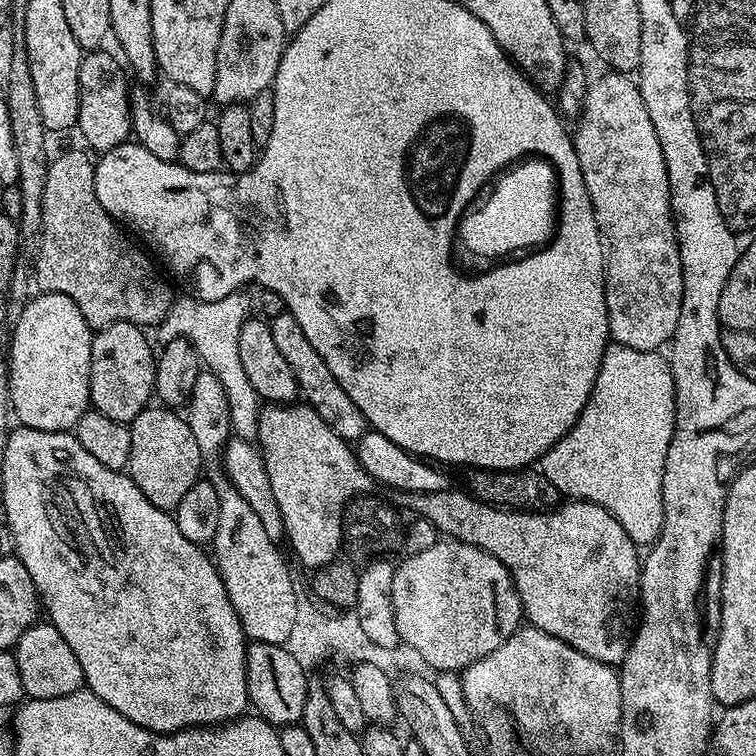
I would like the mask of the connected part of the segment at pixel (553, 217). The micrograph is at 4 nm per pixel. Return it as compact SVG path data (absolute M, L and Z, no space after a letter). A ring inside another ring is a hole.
M544 152L532 168L516 168L516 172L496 188L496 200L492 200L492 204L472 204L472 195L468 193L464 204L466 216L508 216L508 236L500 236L500 228L488 224L488 220L472 220L472 224L466 220L464 238L468 244L484 254L506 254L518 250L518 246L536 248L550 234L560 234L560 228L564 228L564 204L560 204L560 212L552 212L552 208L556 208L556 184L552 184L556 169L555 160Z

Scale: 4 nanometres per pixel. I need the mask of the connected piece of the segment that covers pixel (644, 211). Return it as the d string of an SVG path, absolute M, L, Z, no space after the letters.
M623 72L605 73L601 80L589 83L578 115L580 125L576 132L574 128L574 143L606 249L608 335L622 346L655 352L675 334L684 297L668 171L639 83Z

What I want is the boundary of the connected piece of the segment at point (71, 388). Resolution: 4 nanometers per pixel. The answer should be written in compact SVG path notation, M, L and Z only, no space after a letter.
M40 292L39 295L27 301L23 307L25 308L20 312L20 318L16 322L16 330L12 336L12 360L10 359L10 369L8 371L9 388L12 394L12 411L15 419L23 427L37 428L38 430L46 430L47 432L67 432L75 429L78 418L82 418L82 414L89 411L92 398L90 394L90 374L92 373L93 329L89 328L82 310L78 310L78 306L70 298L66 298L66 294Z

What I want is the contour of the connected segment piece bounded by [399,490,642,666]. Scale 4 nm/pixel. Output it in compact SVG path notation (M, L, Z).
M445 490L442 492L410 492L399 497L401 509L409 508L412 512L420 512L421 521L427 522L436 528L437 532L445 537L460 540L464 544L470 546L478 546L482 550L486 550L486 554L494 554L494 558L498 558L498 562L502 562L508 570L509 576L516 584L516 589L520 595L520 601L524 607L524 615L527 623L538 630L546 630L546 634L554 634L554 638L558 638L562 642L566 642L570 646L574 646L574 650L582 650L582 654L586 654L586 658L594 658L603 664L619 666L624 663L626 654L632 645L633 635L638 627L638 605L640 604L640 570L642 567L642 556L638 551L638 546L630 538L630 534L626 534L626 530L622 526L622 522L618 522L618 518L614 518L614 514L610 514L602 506L591 504L585 500L572 500L571 502L561 503L551 511L513 511L510 508L497 508L492 504L485 504L481 500L469 494L467 491L452 492L453 490Z

